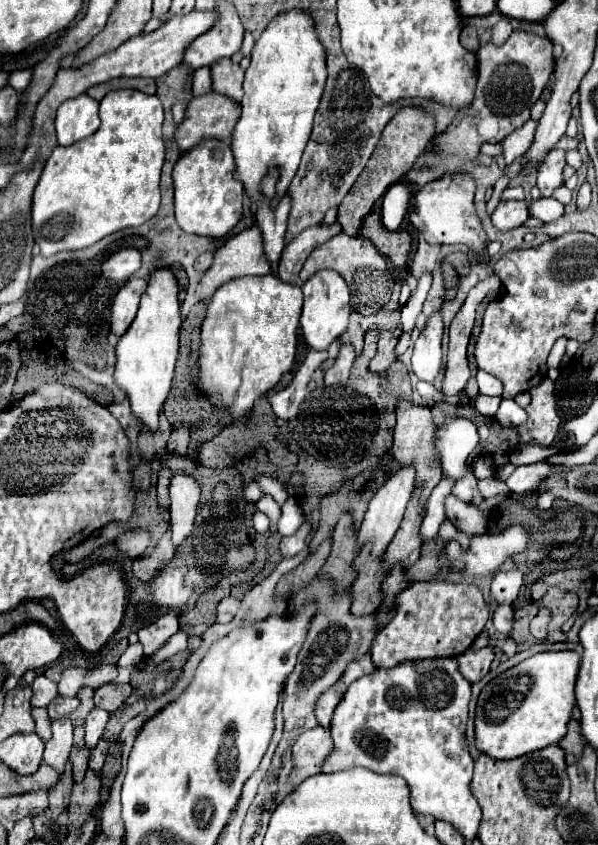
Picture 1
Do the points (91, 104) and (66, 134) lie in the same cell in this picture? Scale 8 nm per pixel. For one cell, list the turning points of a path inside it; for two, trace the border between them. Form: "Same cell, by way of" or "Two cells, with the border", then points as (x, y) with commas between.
Same cell, by way of (69, 129)

